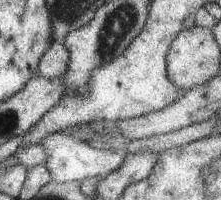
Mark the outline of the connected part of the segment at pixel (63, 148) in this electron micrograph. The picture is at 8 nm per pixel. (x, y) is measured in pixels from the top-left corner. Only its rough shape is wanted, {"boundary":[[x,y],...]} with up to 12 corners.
{"boundary":[[65,132],[39,144],[56,182],[104,178],[125,154],[102,150]]}

